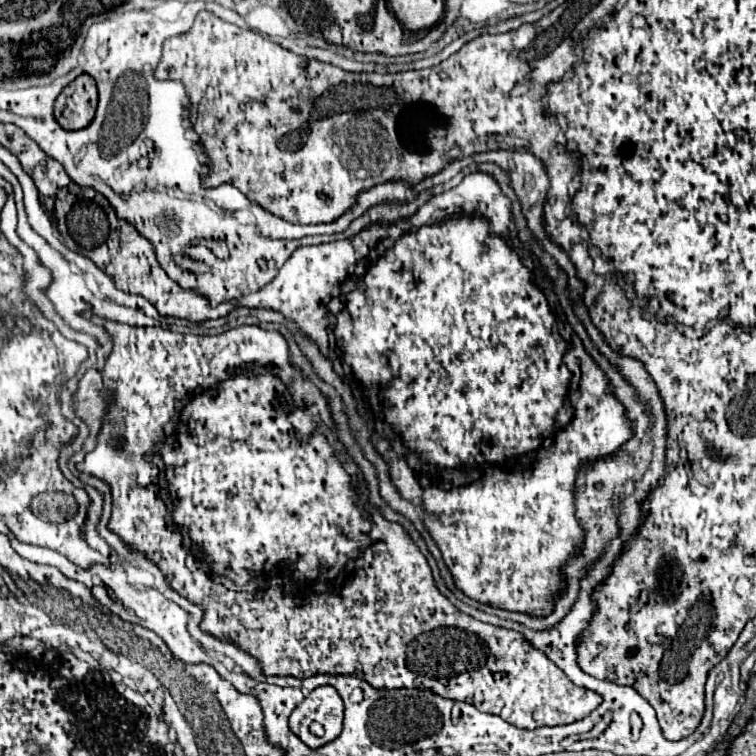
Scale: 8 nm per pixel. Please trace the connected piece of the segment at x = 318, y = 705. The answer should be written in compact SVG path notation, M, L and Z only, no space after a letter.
M335 687L313 689L291 713L291 731L311 749L339 737L343 729L343 699Z

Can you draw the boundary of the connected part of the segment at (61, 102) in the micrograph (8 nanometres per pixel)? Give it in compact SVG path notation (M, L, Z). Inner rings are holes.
M79 75L55 101L55 119L63 129L85 129L97 109L97 85L91 75Z

